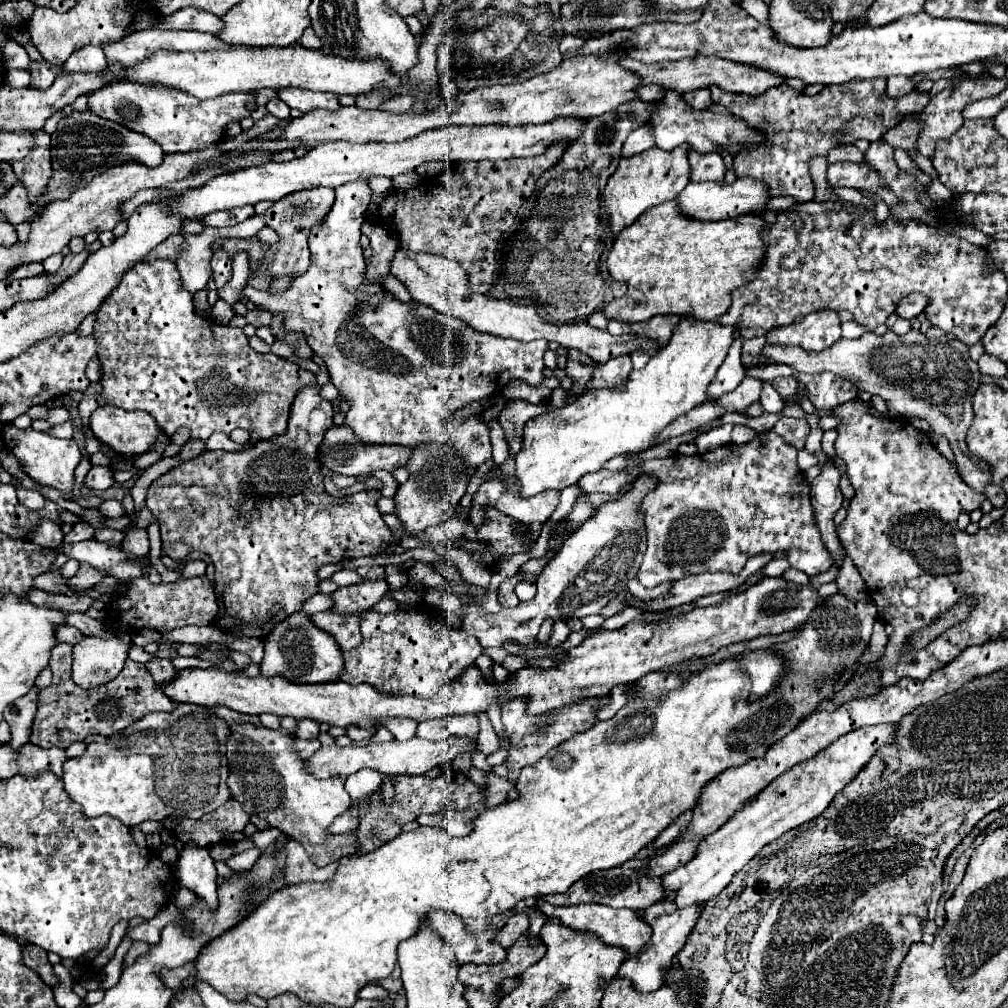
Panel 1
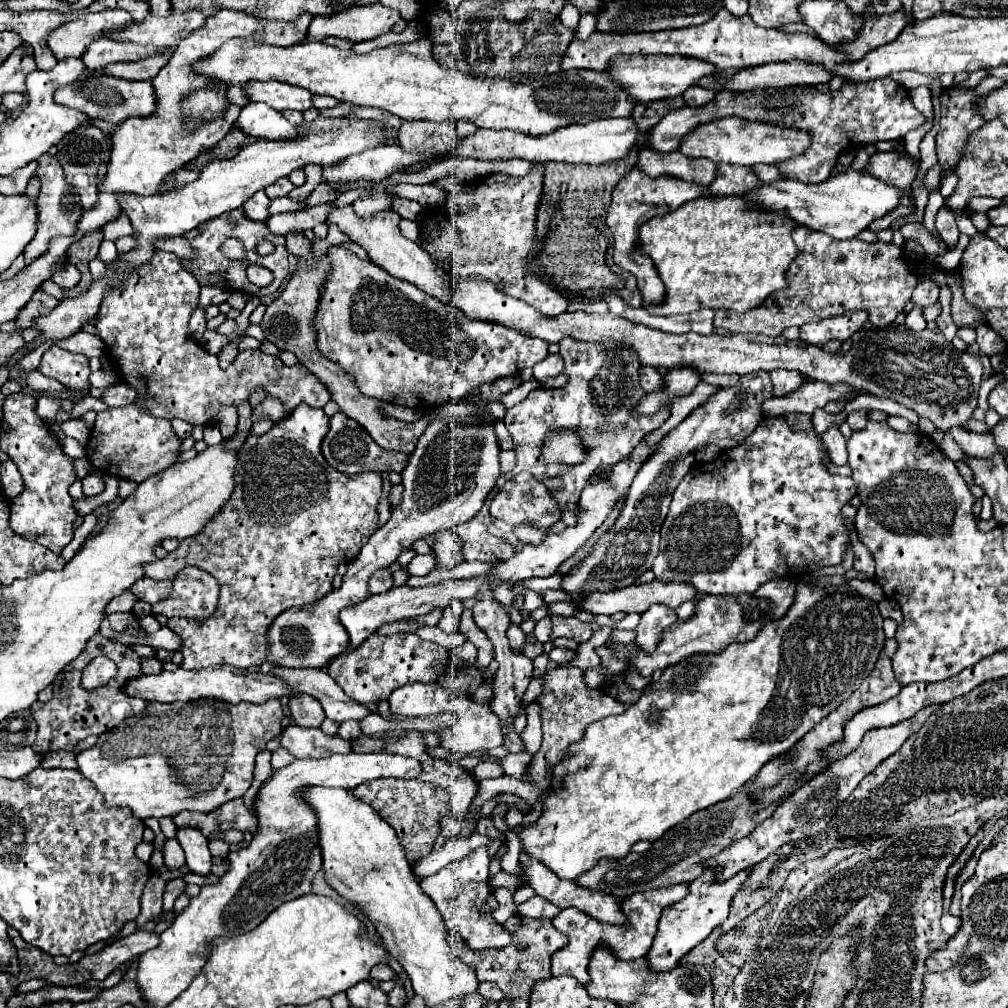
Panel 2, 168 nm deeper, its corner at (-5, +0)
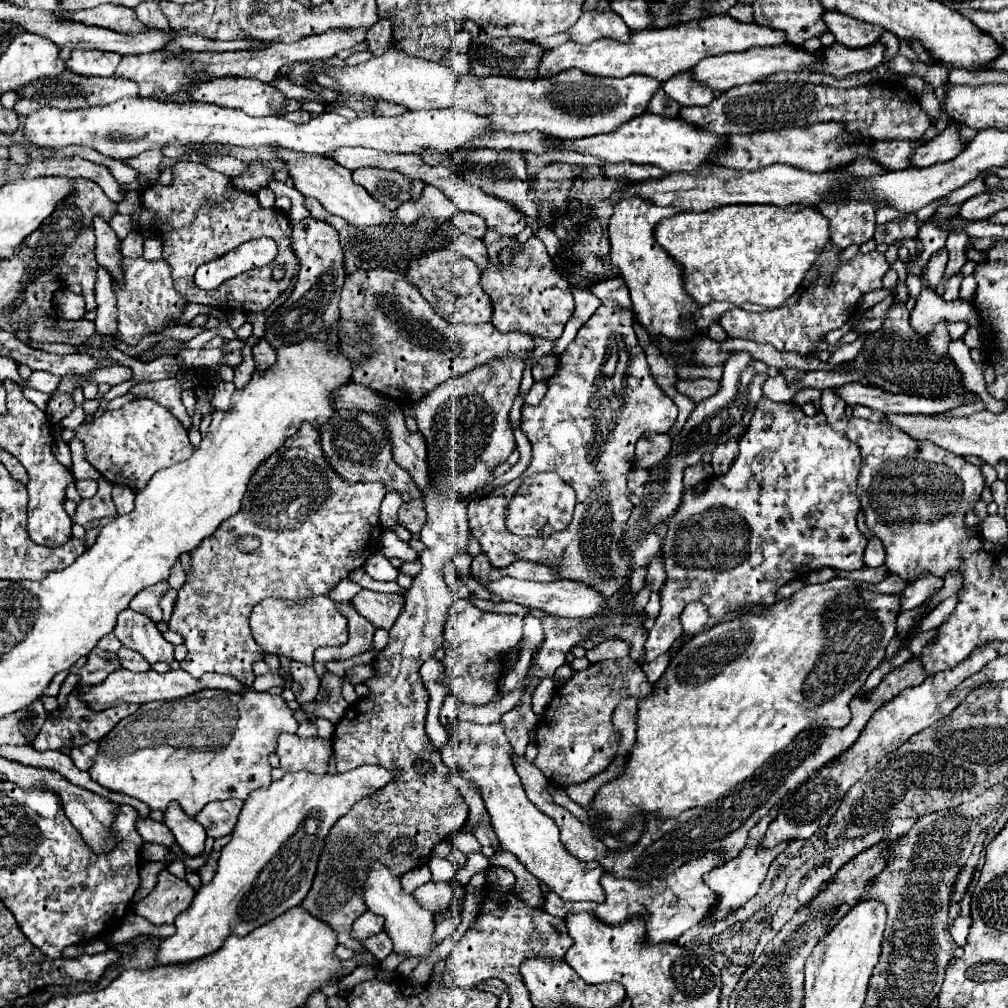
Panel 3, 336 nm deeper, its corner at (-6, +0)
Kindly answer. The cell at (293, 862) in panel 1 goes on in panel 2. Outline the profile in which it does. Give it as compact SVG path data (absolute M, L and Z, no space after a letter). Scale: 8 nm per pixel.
M323 869L318 871L314 876L314 894L328 896L328 898L334 898L334 900L336 900L336 892L334 892L334 888L330 888L330 884L326 882Z

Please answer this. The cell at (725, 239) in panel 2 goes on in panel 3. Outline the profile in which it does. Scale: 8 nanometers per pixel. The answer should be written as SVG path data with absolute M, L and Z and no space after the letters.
M735 204L715 212L679 212L663 218L655 226L655 240L683 268L683 286L697 304L727 300L735 306L751 302L779 308L799 290L821 246L829 242L829 226L815 208L803 208L803 204L787 208Z

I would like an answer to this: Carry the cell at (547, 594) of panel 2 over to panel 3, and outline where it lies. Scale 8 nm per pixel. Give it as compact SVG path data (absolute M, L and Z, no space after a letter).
M503 576L497 582L487 582L491 594L499 594L503 600L513 600L521 606L539 608L547 614L561 616L561 618L575 618L575 620L589 620L593 614L599 614L607 606L607 598L601 592L595 592L583 582L571 580L555 580L555 582L531 582L531 580L517 580L511 576Z

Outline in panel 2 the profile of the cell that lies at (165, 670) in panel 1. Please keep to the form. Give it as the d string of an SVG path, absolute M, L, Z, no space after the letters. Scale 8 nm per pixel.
M140 658L140 668L144 674L162 672L162 662L158 658Z

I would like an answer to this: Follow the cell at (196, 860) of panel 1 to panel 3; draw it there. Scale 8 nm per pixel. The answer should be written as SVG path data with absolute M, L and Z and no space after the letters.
M171 804L165 812L165 824L171 828L177 844L187 856L201 856L205 848L205 832L195 818L187 816L179 804Z

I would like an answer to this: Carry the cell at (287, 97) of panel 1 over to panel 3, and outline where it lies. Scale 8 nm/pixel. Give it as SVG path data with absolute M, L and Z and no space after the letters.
M215 78L207 84L191 88L189 94L197 102L237 108L249 116L279 114L287 102L287 96L281 90L255 78Z

